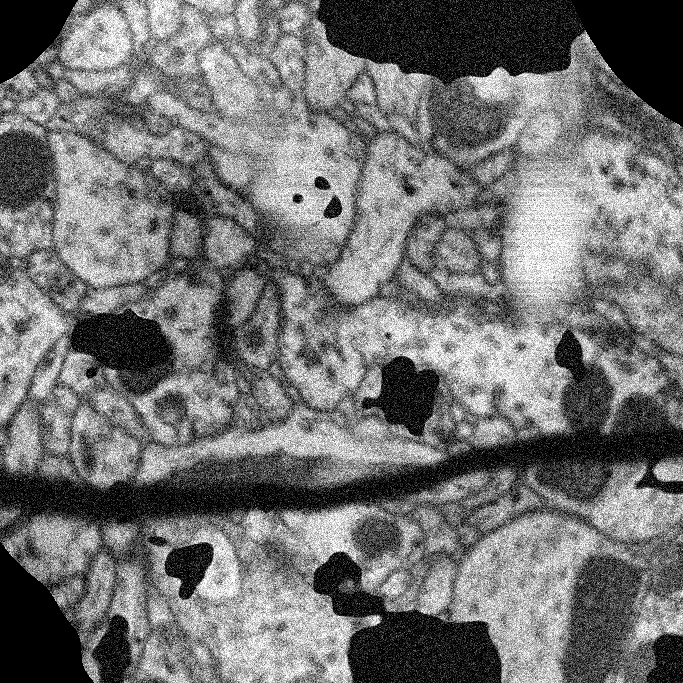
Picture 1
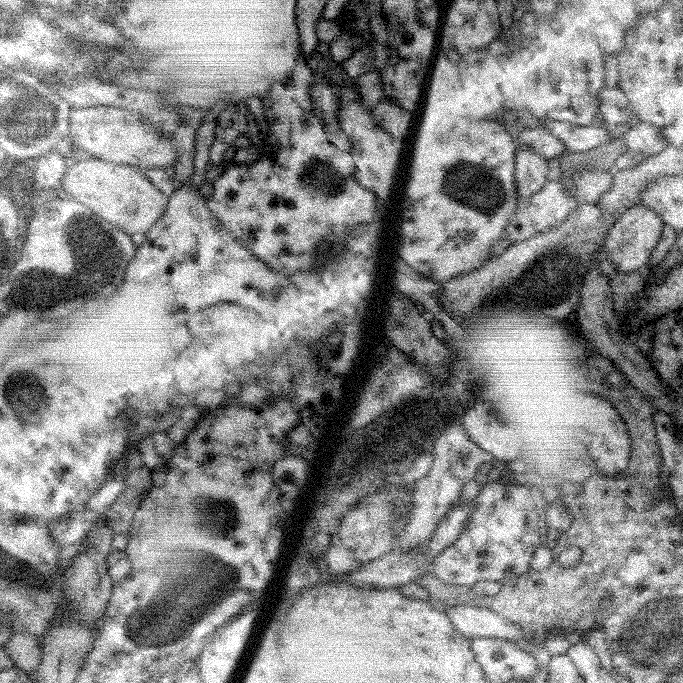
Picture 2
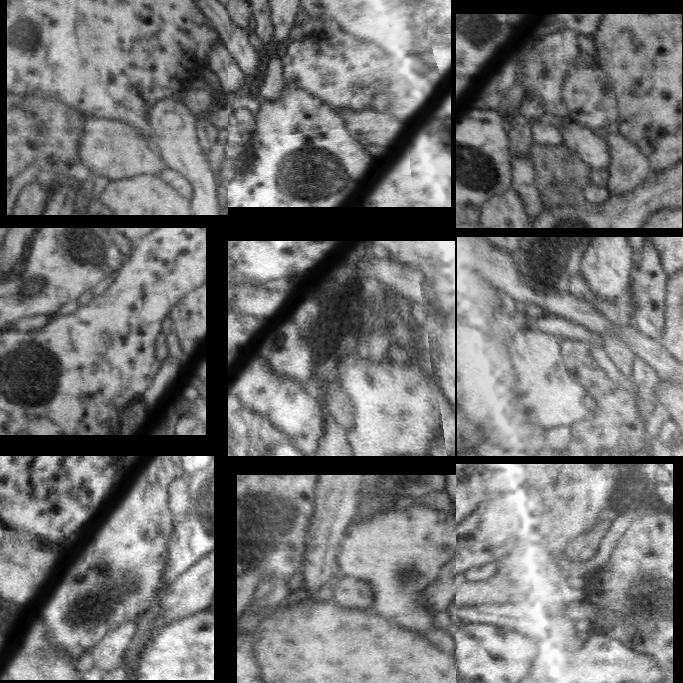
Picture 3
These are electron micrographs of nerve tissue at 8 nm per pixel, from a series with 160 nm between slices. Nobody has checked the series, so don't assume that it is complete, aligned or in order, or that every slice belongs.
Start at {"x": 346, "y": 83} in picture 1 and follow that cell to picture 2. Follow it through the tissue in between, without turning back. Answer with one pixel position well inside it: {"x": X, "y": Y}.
{"x": 119, "y": 136}

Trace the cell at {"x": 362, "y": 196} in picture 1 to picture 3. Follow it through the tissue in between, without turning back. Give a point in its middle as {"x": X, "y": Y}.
{"x": 41, "y": 413}

